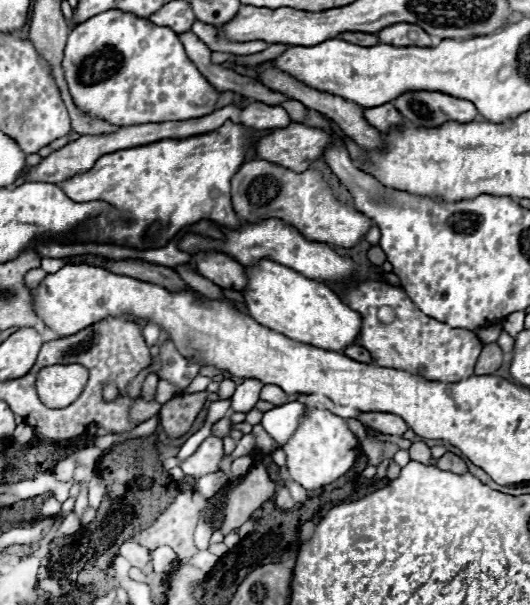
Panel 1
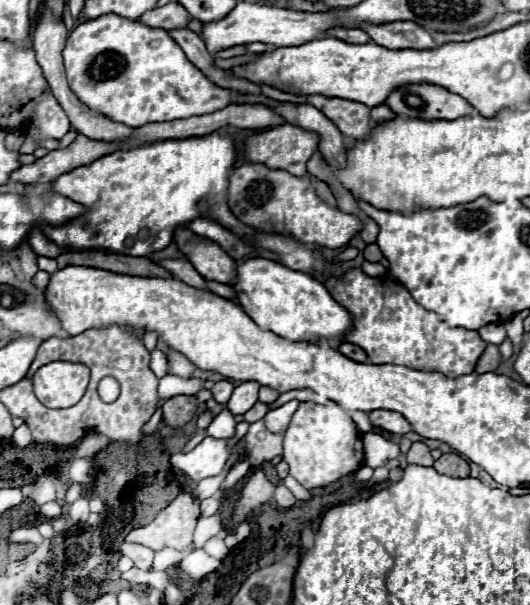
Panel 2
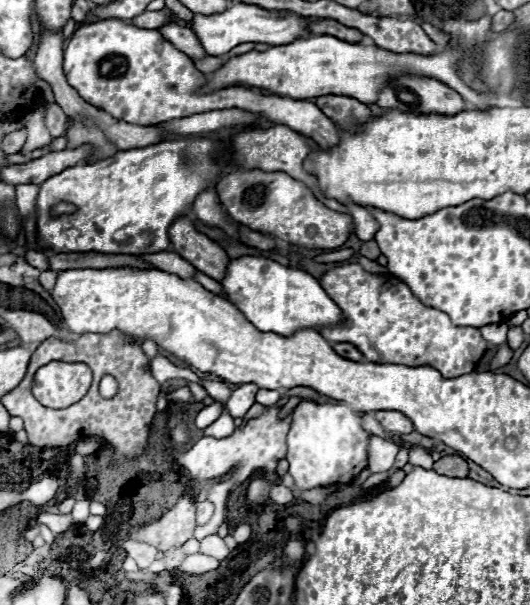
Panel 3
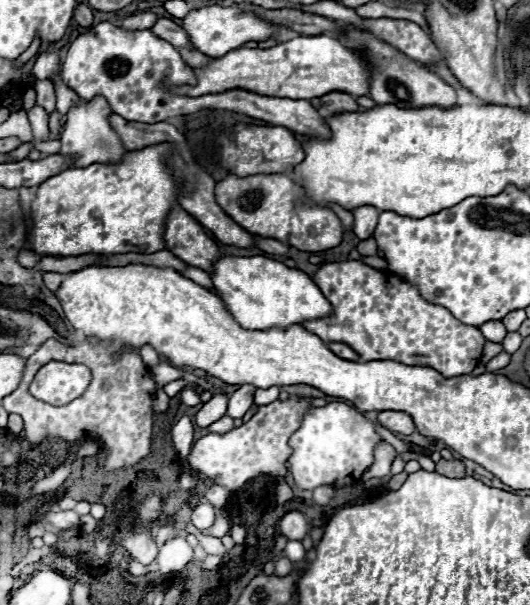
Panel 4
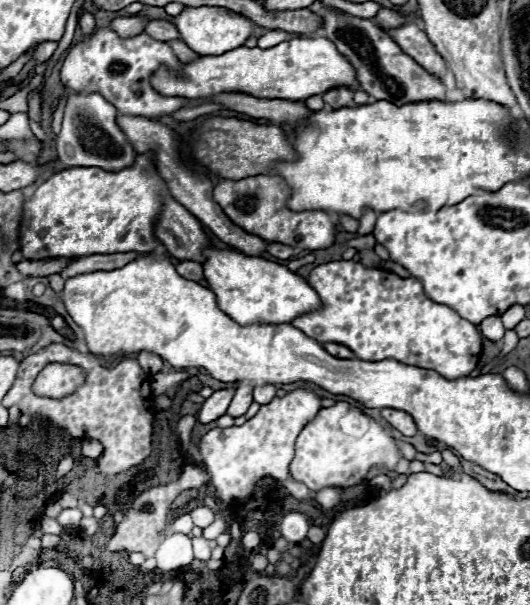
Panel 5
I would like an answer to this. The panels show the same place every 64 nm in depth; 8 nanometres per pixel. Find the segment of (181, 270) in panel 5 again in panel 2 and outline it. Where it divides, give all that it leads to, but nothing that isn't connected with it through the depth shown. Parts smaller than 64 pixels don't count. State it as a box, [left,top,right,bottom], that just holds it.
[206,280,234,298]

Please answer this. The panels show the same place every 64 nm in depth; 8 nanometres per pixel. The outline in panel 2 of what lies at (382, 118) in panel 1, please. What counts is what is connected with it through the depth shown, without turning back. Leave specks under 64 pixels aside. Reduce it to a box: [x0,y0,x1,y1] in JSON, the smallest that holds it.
[370,106,396,124]

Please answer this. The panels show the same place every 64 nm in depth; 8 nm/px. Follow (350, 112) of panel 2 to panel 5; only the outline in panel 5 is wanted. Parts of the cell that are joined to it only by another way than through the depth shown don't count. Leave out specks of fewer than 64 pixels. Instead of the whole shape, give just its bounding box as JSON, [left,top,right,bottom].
[322,86,354,110]

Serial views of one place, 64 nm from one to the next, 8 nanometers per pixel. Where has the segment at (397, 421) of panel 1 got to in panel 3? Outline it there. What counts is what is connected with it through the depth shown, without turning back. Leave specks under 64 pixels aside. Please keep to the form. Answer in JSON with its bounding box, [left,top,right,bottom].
[376,410,414,434]

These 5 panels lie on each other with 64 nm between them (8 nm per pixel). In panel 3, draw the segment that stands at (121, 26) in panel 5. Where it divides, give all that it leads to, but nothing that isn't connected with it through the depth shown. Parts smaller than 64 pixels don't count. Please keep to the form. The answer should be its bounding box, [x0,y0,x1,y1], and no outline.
[130,8,176,28]

